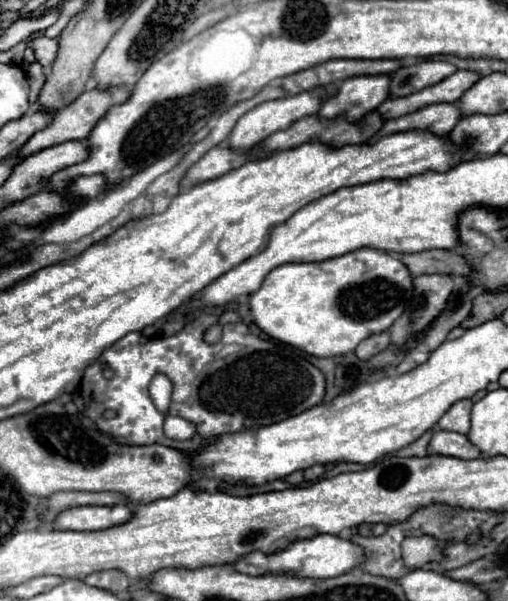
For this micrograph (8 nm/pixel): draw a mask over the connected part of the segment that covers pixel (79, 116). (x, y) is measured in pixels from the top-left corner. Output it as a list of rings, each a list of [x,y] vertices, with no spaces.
[[[94,88],[86,90],[72,104],[64,106],[62,110],[56,110],[52,114],[50,124],[46,128],[38,130],[16,154],[20,158],[28,158],[28,156],[32,156],[32,154],[36,154],[36,152],[40,152],[44,148],[50,148],[50,146],[56,146],[56,144],[62,144],[62,142],[68,142],[68,140],[84,140],[90,134],[90,130],[96,126],[98,118],[102,118],[110,106],[114,106],[118,102],[126,102],[128,96],[130,96],[128,88],[126,90],[110,90],[110,94],[98,94],[98,90],[94,90]]]

